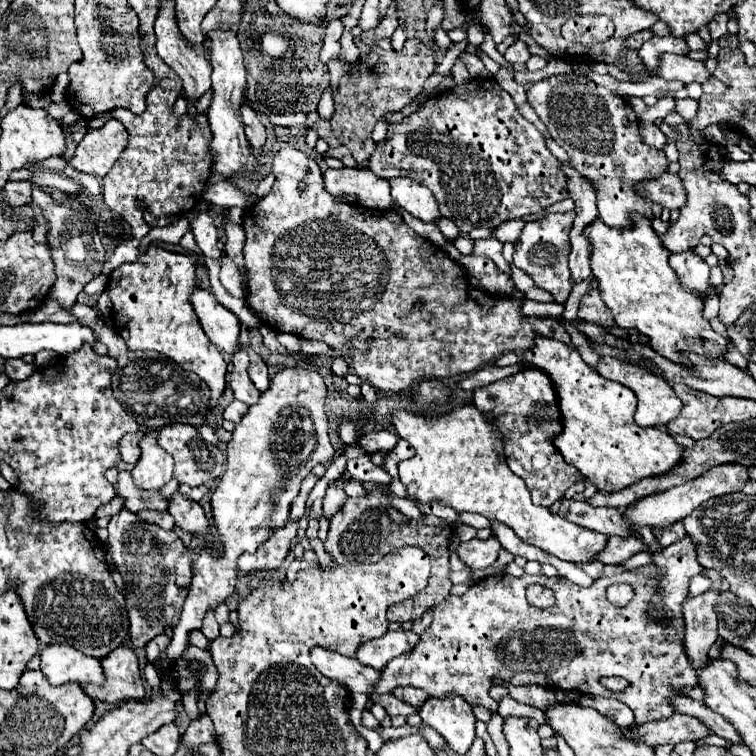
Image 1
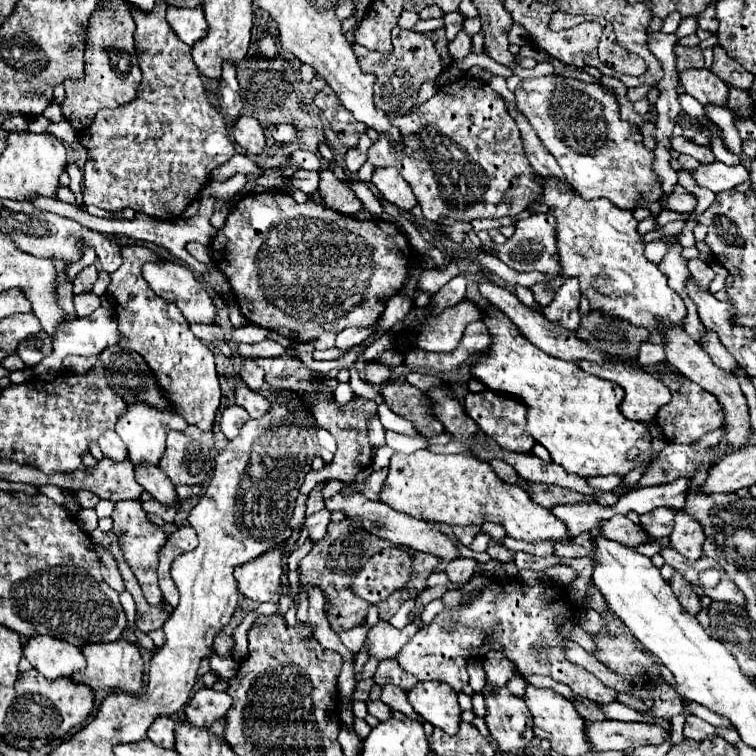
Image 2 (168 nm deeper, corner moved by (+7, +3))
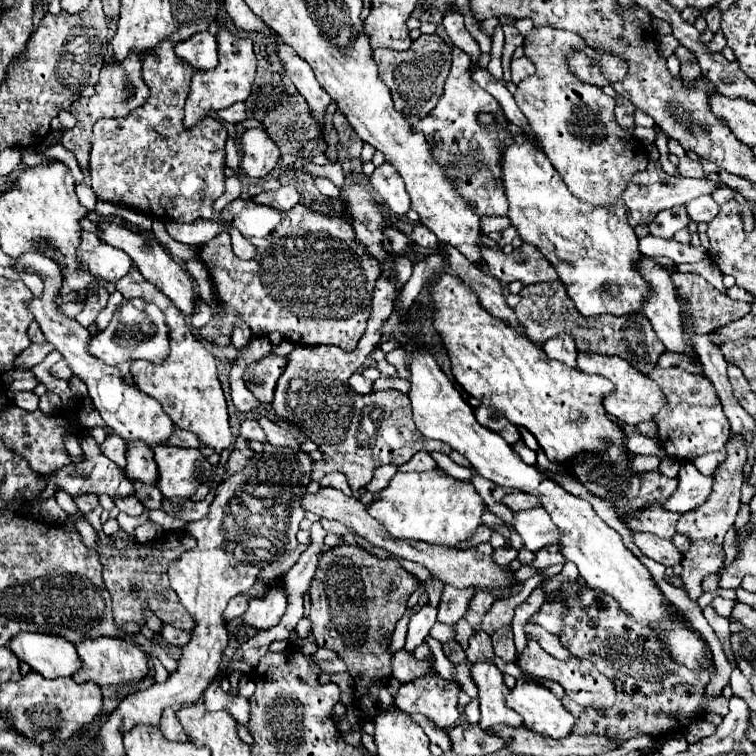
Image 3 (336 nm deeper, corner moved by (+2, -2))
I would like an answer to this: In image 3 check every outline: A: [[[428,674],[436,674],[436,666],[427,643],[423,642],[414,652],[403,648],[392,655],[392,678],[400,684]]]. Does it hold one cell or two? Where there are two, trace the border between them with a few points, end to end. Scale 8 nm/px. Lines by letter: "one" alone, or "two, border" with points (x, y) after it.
A: two, border (414, 652), (413, 654), (417, 658), (425, 659), (429, 662), (430, 673)

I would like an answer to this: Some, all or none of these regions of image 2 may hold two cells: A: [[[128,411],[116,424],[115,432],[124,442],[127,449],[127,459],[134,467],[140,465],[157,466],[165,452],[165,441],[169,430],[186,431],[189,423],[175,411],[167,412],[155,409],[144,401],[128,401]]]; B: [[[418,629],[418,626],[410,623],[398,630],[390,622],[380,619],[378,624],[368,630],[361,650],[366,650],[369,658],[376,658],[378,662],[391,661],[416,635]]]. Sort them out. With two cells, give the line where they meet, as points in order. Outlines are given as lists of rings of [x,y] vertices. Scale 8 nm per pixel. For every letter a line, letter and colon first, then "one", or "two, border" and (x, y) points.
A: one
B: one

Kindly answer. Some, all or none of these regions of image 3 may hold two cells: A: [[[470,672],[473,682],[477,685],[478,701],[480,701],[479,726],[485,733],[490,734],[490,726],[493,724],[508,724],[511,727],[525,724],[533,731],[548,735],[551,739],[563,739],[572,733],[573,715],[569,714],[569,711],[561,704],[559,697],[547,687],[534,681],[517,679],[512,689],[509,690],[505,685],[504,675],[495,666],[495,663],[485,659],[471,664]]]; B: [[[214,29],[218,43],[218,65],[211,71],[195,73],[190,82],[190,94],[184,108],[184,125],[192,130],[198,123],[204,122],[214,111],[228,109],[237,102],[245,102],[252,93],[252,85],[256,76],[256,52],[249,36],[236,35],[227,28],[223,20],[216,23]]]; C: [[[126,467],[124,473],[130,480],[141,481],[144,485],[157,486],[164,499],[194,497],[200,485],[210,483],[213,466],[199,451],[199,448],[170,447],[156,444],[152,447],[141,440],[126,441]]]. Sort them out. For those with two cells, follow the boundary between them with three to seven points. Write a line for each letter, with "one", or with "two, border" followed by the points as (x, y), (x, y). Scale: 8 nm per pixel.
A: two, border (510, 690), (505, 697), (505, 704), (521, 717), (522, 723)
B: one
C: two, border (153, 447), (157, 474), (156, 485)

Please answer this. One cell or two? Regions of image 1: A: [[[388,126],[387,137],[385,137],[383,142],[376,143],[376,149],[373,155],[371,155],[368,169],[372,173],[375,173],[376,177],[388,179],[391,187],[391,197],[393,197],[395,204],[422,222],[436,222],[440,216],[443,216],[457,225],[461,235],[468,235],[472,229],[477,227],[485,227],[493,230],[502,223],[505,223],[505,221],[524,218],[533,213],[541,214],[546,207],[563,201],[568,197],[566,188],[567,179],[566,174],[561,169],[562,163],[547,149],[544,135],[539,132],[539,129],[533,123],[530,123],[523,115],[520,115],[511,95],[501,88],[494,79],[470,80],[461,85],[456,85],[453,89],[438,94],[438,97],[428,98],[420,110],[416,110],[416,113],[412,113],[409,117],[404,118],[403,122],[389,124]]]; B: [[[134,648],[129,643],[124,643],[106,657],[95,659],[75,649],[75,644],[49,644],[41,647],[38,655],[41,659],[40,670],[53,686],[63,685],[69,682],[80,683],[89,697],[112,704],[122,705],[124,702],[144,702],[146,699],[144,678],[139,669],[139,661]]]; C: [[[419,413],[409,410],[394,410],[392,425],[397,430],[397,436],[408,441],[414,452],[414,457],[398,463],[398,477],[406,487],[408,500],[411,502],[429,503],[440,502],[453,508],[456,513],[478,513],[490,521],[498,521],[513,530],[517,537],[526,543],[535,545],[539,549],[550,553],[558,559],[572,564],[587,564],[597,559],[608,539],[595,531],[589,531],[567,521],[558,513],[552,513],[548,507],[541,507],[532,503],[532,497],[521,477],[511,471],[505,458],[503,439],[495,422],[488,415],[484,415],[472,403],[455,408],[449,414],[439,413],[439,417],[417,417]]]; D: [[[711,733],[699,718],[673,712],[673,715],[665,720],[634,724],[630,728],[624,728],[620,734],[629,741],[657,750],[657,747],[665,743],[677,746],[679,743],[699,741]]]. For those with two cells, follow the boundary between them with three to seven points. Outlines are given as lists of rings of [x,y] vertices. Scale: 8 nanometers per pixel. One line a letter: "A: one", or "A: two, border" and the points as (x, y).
A: two, border (388, 180), (393, 176), (408, 176), (424, 184), (432, 192), (441, 215)
B: two, border (100, 660), (104, 680), (100, 684), (82, 684)
C: one
D: one

